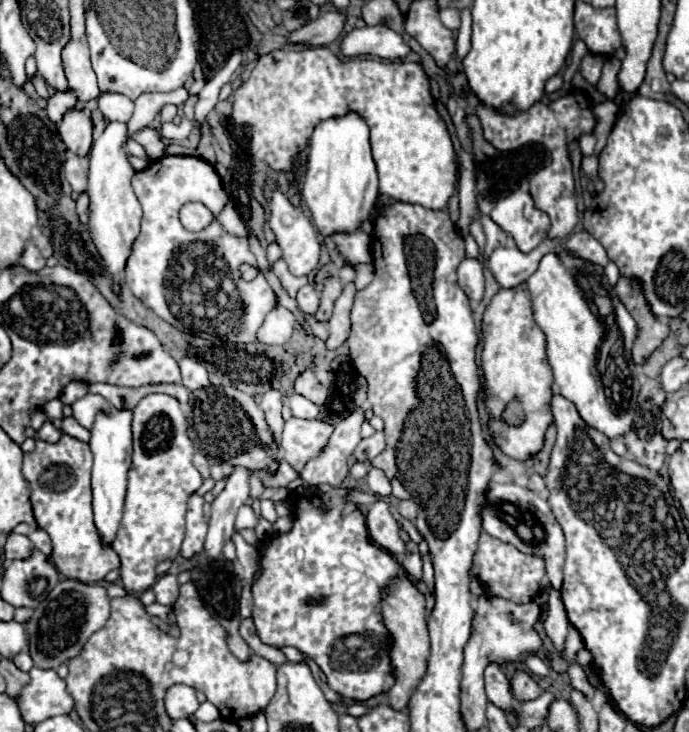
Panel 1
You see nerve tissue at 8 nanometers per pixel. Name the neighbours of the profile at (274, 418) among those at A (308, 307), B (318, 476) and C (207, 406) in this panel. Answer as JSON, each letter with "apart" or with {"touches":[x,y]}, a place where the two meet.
{"A":"apart","B":"apart","C":{"touches":[266,424]}}

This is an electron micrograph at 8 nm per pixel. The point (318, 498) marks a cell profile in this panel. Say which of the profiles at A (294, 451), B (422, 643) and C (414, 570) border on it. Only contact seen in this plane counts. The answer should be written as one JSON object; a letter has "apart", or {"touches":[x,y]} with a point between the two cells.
{"A":"apart","B":{"touches":[389,631]},"C":{"touches":[402,566]}}

